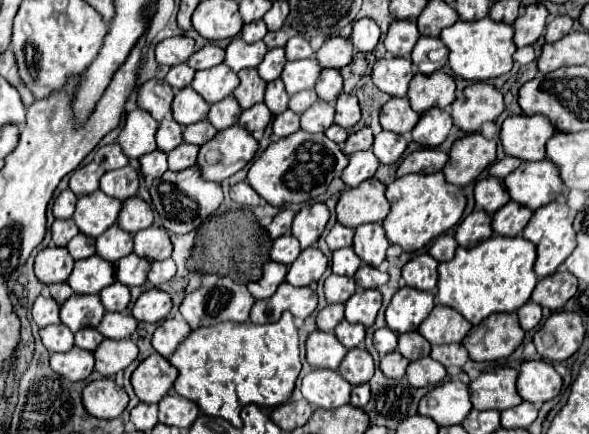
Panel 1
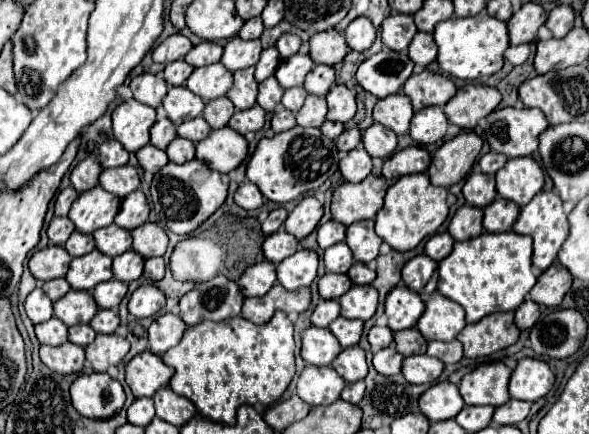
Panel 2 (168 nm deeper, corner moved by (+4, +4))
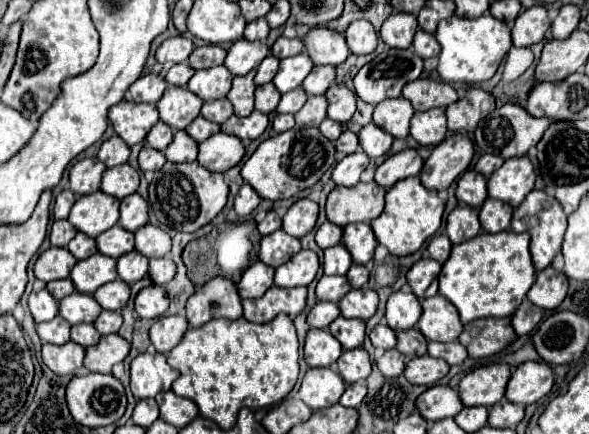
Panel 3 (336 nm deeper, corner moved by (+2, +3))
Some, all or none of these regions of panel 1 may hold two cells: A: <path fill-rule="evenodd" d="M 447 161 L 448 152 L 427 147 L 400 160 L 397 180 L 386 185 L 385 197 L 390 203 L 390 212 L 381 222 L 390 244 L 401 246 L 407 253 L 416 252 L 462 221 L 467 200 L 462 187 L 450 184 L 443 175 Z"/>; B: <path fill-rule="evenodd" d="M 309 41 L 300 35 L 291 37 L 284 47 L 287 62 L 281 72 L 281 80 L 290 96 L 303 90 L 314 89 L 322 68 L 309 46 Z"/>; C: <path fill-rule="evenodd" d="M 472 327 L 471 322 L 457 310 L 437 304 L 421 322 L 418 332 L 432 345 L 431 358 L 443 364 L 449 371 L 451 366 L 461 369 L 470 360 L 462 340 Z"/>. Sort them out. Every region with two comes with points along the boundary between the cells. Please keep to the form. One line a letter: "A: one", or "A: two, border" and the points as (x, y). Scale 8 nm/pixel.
A: two, border (441, 171), (430, 173), (410, 172), (398, 177)
B: two, border (314, 56), (300, 59), (287, 61)
C: two, border (461, 343), (452, 342), (432, 345)

